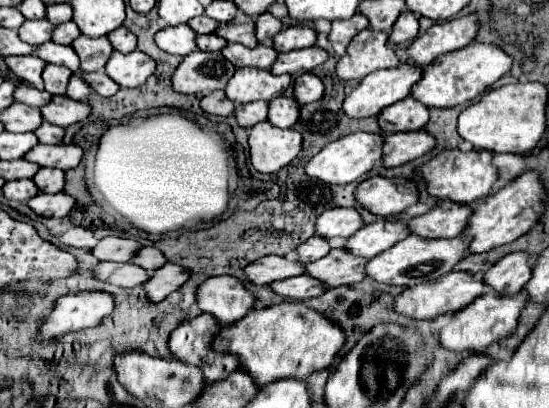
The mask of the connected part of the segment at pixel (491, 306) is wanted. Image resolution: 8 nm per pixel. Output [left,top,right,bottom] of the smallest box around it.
[440,291,528,353]

